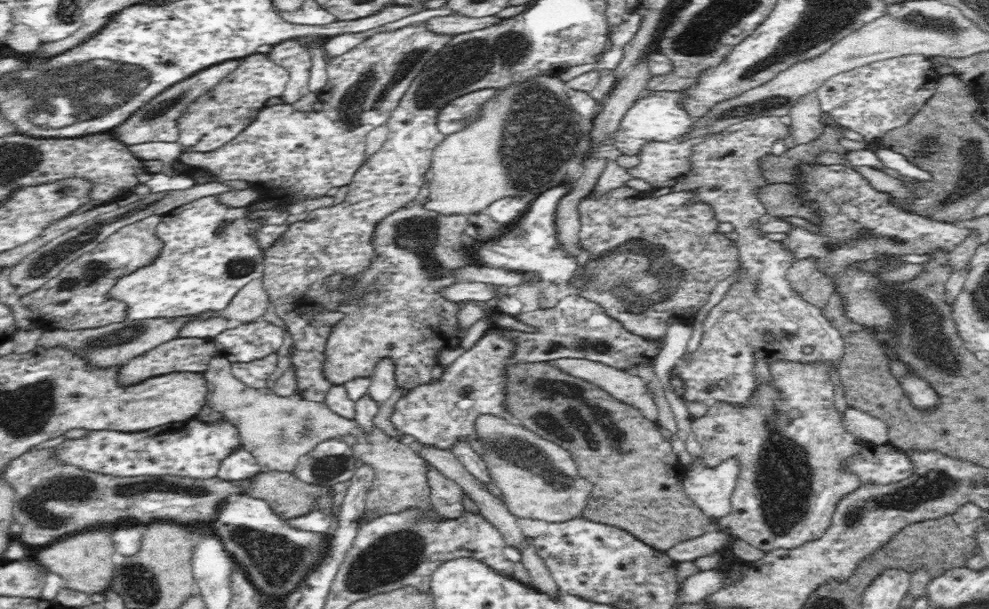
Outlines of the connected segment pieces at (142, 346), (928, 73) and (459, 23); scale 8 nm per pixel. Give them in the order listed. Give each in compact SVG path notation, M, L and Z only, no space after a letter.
M184 316L184 318L154 318L148 322L118 322L108 324L102 328L90 328L90 330L44 330L42 338L38 340L38 346L44 350L64 346L84 358L90 360L94 368L122 368L122 364L146 354L148 350L156 350L156 346L162 346L166 342L172 342L174 338L180 338L180 332L184 326L194 322L196 316Z
M906 54L838 72L830 76L816 92L822 102L822 112L828 112L844 128L864 134L866 142L874 142L886 136L890 130L906 126L912 116L920 112L936 94L940 76L940 70L936 70L930 58L922 54Z
M434 16L426 20L430 30L434 34L440 36L458 36L458 34L468 34L474 30L482 30L488 28L496 22L500 22L500 18L494 16L486 16L486 18L466 18L466 16Z

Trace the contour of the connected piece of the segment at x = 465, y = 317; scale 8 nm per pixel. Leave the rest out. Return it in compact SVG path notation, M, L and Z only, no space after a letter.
M494 298L488 300L488 302L484 302L484 306L476 306L476 304L468 302L466 308L462 308L456 316L458 316L458 320L456 320L456 330L458 330L458 324L464 326L464 328L472 328L472 326L474 326L476 322L480 322L482 318L488 318L488 320L492 322L492 326L498 326L498 328L502 328L502 330L516 328L516 330L528 330L528 332L532 332L530 328L526 328L524 324L520 324L518 318L500 312Z

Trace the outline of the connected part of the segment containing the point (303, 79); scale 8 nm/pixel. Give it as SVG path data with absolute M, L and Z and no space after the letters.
M300 36L294 40L280 42L278 46L272 46L272 52L268 54L270 62L274 62L276 66L282 66L290 74L290 80L282 94L284 104L292 104L292 102L300 100L302 96L310 94L308 78L310 78L312 60L310 60L310 54L306 52L306 48L310 42L322 40L322 38L324 36Z

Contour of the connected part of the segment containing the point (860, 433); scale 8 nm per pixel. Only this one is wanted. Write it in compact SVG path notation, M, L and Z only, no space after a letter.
M848 408L844 426L848 432L852 432L856 438L864 440L866 444L878 444L886 446L888 444L888 424L882 422L880 418L874 418L862 410Z

